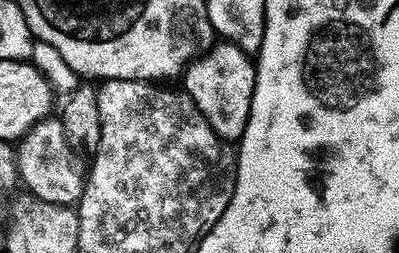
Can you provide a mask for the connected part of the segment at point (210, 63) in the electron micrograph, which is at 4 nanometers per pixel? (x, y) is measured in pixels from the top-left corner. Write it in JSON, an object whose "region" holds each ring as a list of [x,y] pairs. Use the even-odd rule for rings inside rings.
{"region":[[[218,44],[211,50],[208,48],[200,52],[184,68],[181,74],[181,89],[191,96],[193,103],[201,111],[201,115],[205,115],[209,127],[213,127],[215,134],[228,143],[235,143],[242,137],[249,123],[249,111],[255,90],[256,62],[236,45]]]}

